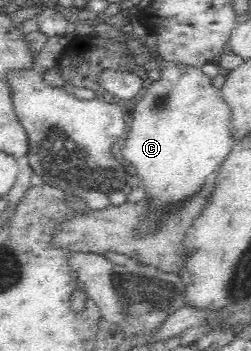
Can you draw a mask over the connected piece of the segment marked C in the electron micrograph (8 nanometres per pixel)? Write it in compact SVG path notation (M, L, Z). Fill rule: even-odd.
M163 60L163 68L161 68L159 79L147 82L146 87L140 95L140 99L136 101L132 112L132 122L127 128L126 137L119 141L123 157L127 159L129 165L135 166L135 174L139 176L139 180L141 180L141 188L143 188L143 192L145 192L145 205L147 205L147 208L145 208L145 211L147 211L145 212L145 216L141 218L141 222L139 222L139 224L135 226L135 230L133 230L133 238L147 238L147 236L159 233L160 229L167 223L167 220L170 220L169 216L175 214L183 204L187 204L187 200L191 200L191 198L209 182L207 178L209 178L215 170L218 171L222 162L227 159L227 154L232 152L233 142L228 131L228 108L226 108L226 104L224 104L222 100L217 100L218 90L212 87L210 80L211 77L205 75L199 68L192 68L192 66L174 64L174 62L166 62Z

